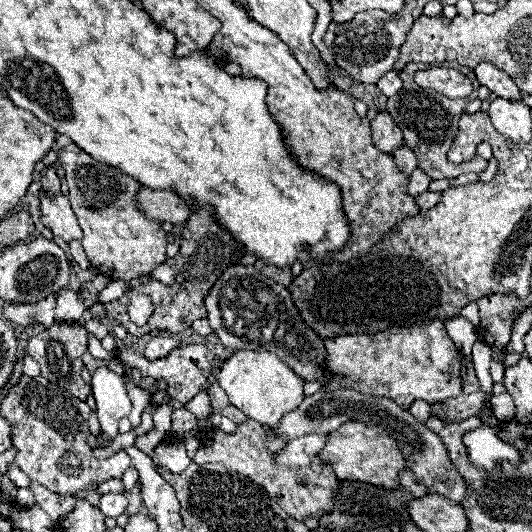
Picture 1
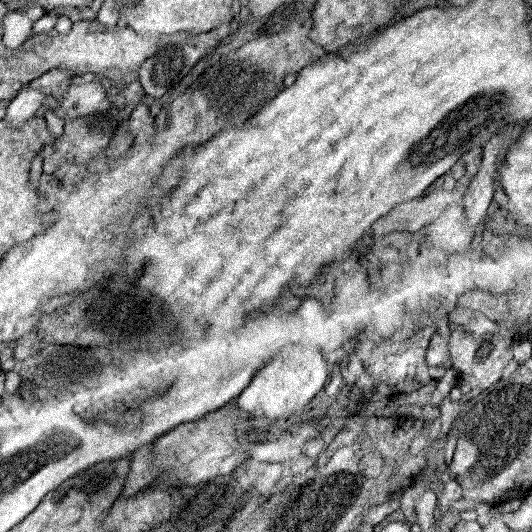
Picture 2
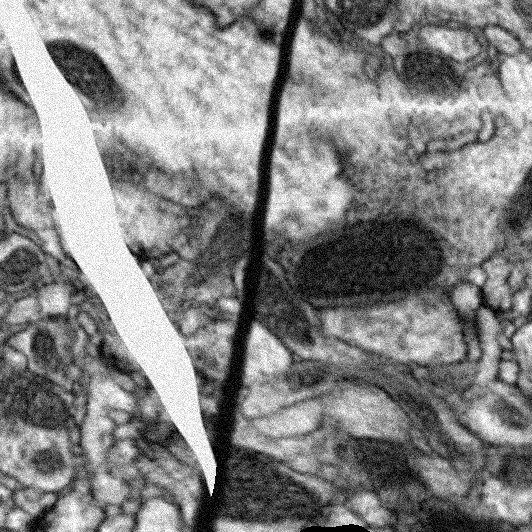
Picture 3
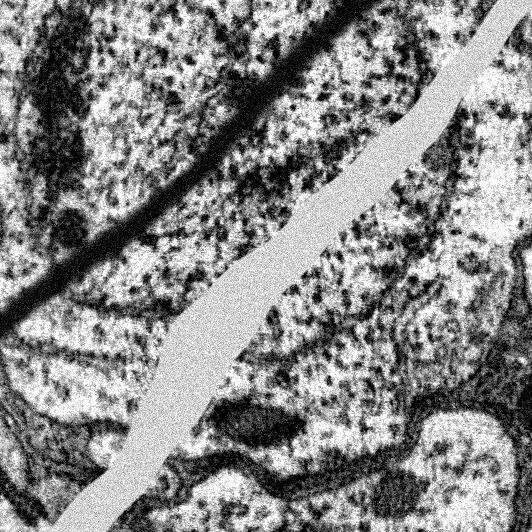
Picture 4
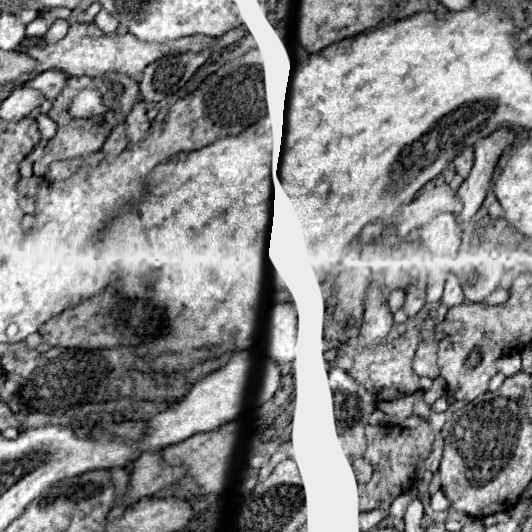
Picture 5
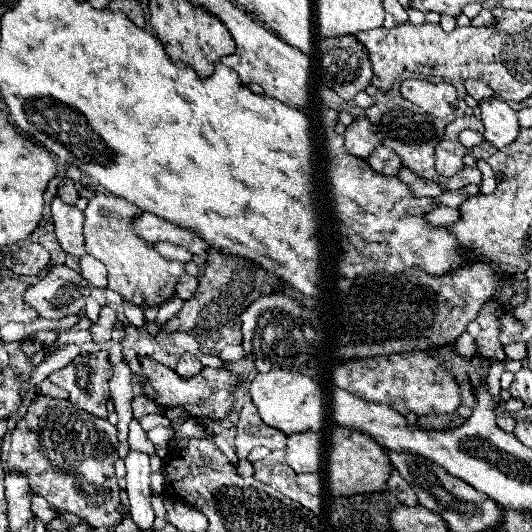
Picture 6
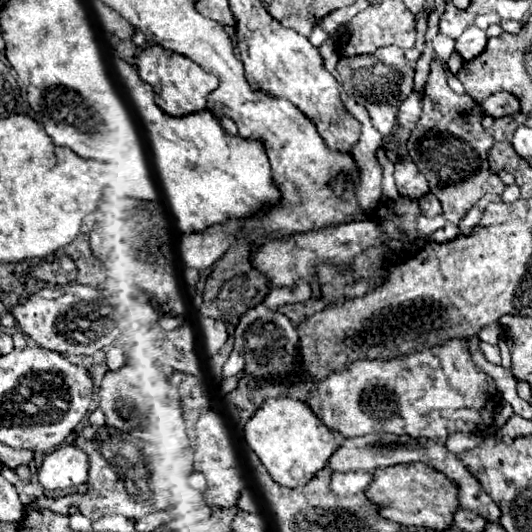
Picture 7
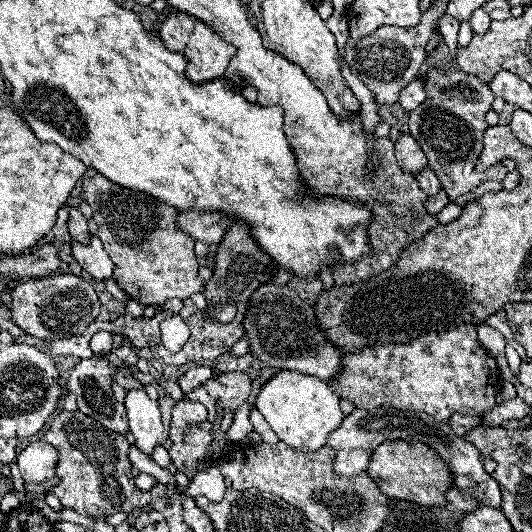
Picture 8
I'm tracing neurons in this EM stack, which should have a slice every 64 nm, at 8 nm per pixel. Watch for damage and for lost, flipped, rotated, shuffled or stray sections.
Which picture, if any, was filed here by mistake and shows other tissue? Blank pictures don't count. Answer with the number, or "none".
4

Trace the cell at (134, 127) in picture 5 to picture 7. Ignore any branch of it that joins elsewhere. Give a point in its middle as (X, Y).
(409, 183)

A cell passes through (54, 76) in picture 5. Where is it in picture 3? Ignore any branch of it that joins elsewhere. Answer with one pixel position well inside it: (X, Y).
(503, 41)

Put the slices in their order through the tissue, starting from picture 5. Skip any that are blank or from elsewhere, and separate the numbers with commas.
5, 2, 6, 3, 1, 8, 7

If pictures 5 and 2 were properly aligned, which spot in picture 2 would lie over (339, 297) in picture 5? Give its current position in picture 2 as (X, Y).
(343, 299)

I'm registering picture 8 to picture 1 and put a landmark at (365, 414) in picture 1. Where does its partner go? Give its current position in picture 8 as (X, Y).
(401, 428)

